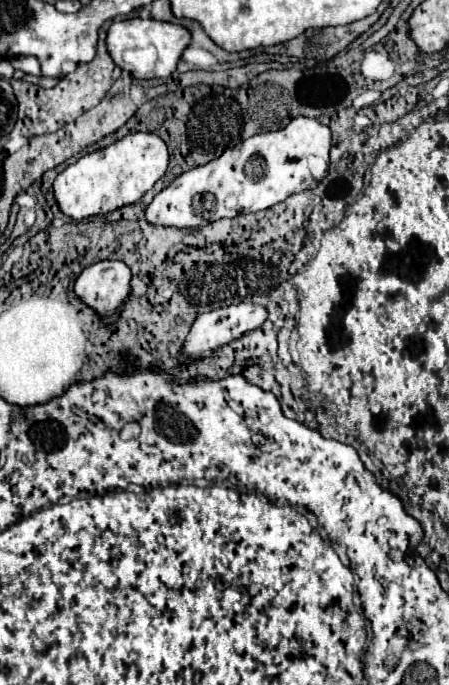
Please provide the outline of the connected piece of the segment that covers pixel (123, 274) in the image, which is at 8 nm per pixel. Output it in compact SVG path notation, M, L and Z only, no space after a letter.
M99 261L77 277L73 289L105 325L113 325L131 295L131 269L121 261Z

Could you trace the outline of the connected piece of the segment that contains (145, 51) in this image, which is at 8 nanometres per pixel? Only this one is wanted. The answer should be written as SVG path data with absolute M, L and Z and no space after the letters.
M141 17L115 21L107 33L107 49L113 61L123 71L129 71L135 79L169 77L177 69L177 63L183 51L187 49L189 41L191 41L191 33L187 27L177 23L157 21L157 19L141 19Z

